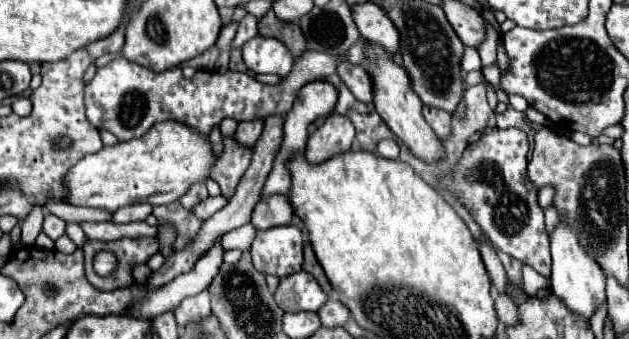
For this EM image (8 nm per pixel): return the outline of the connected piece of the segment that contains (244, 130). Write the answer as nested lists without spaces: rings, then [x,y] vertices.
[[[254,119],[254,121],[240,121],[236,129],[236,139],[244,145],[254,145],[264,129],[264,119]]]

